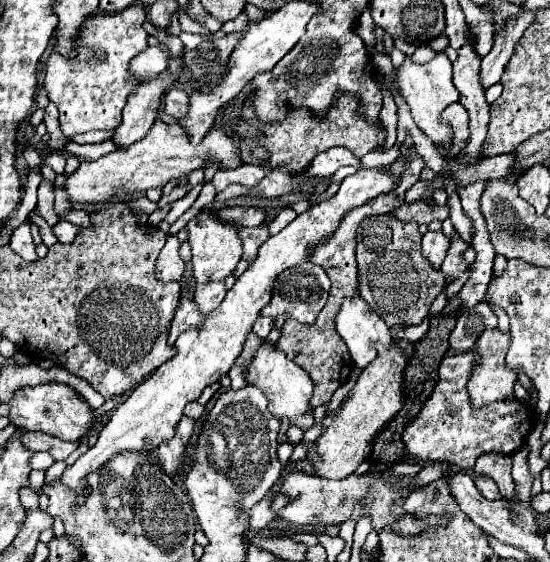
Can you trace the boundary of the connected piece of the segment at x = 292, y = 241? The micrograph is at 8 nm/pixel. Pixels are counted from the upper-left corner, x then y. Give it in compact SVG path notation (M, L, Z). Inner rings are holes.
M390 166L358 170L354 176L348 176L340 182L340 188L332 198L312 206L304 214L298 214L294 222L290 222L278 234L270 236L258 248L258 258L226 292L222 304L206 316L202 328L188 330L186 334L178 336L174 344L176 346L174 358L162 364L148 380L138 384L126 396L126 400L112 412L110 422L98 434L98 442L86 454L82 454L72 466L66 466L66 470L60 476L60 482L72 492L76 492L76 506L84 504L86 496L90 494L86 476L92 474L94 470L100 470L102 464L108 462L112 456L122 452L152 452L162 440L174 436L174 430L178 420L182 418L184 406L192 400L198 400L202 390L208 384L218 382L230 370L234 360L240 356L246 336L252 330L252 324L256 322L262 306L270 302L274 278L282 270L306 262L308 260L306 250L322 242L326 236L334 234L334 230L338 228L338 222L348 210L362 206L364 202L376 198L378 194L386 194L394 190L394 186L398 186L398 178L392 176Z

